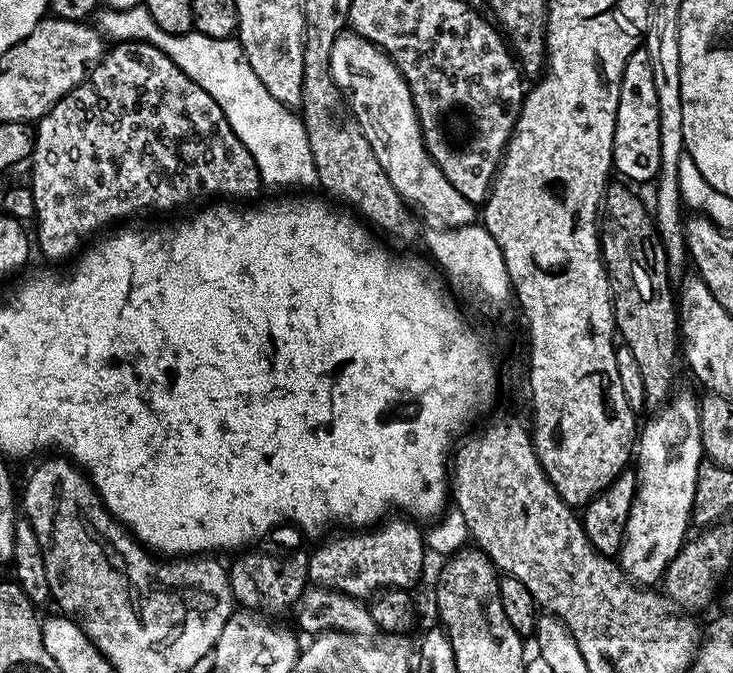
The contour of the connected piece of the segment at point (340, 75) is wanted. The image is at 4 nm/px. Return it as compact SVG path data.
M345 30L338 34L338 38L334 38L334 50L330 50L330 70L334 74L334 82L346 97L347 107L354 119L360 123L362 134L366 134L366 142L370 142L370 150L374 150L374 158L382 162L382 170L386 170L386 178L390 178L394 190L398 190L405 204L411 206L417 213L420 211L422 215L429 216L432 219L429 221L446 228L477 223L477 205L462 198L462 194L458 194L458 190L450 186L446 174L442 174L442 170L438 170L438 166L430 158L422 138L410 86L404 81L404 75L400 73L398 66L394 66L392 59L377 44L370 43L354 31Z

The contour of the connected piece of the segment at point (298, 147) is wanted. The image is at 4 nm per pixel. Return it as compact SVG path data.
M143 6L121 12L104 10L99 16L98 28L105 37L113 36L111 39L116 42L141 40L154 45L172 59L182 74L202 86L202 90L206 90L206 94L218 102L226 114L226 122L230 122L230 130L238 134L242 146L246 146L250 158L254 158L261 181L267 187L268 184L272 188L288 188L284 190L300 190L300 187L312 190L317 187L314 154L310 154L310 138L306 138L303 119L293 109L278 102L278 98L274 98L266 86L262 86L258 74L254 74L250 67L239 39L210 38L195 30L186 34L166 34L166 30L162 30L162 26L150 18L148 9Z

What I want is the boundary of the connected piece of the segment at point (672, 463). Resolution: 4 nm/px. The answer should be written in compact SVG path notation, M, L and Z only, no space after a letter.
M679 392L655 409L645 424L643 421L634 448L636 493L630 506L630 518L626 518L626 534L618 563L629 581L640 586L659 585L664 571L684 547L692 524L698 470L706 460L697 397Z

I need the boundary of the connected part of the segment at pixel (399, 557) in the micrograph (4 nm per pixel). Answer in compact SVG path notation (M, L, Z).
M385 519L371 530L341 531L341 536L330 537L321 548L311 549L306 560L309 581L362 601L367 601L385 588L415 589L424 572L425 533L421 525L411 519L392 519Z

